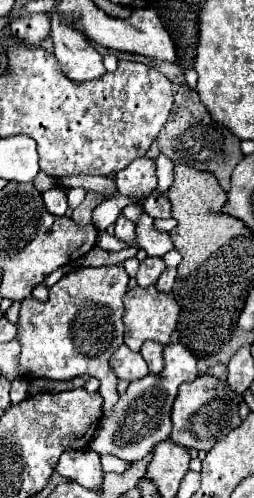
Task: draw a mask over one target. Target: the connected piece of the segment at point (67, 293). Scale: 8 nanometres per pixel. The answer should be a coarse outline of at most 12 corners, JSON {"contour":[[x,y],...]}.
{"contour":[[122,266],[78,268],[20,302],[22,378],[100,380],[124,344]]}

